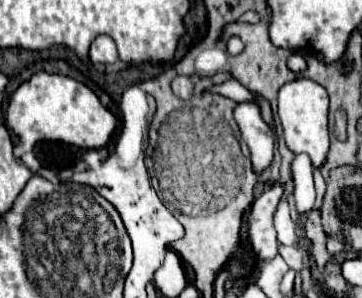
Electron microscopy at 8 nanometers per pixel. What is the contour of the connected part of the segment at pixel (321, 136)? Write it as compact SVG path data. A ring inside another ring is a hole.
M298 78L284 84L278 92L278 114L284 128L284 140L294 154L306 152L314 166L322 166L328 152L328 92L314 80Z

